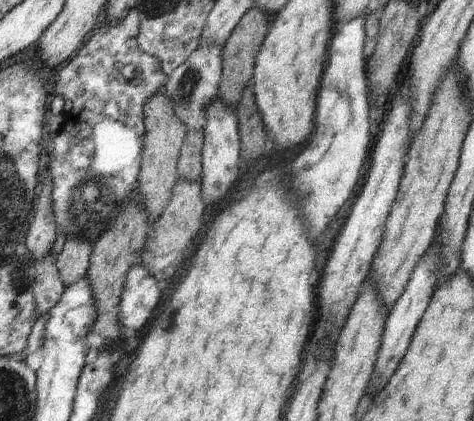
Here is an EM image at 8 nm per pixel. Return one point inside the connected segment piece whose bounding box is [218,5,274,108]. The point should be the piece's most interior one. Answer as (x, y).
(241, 48)

